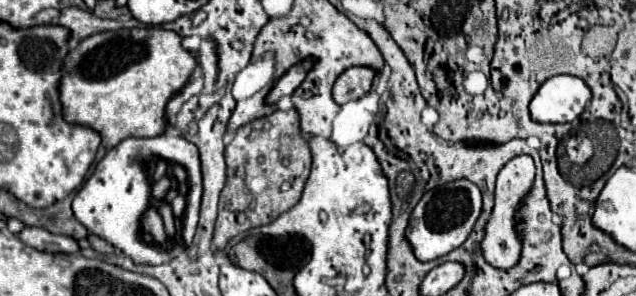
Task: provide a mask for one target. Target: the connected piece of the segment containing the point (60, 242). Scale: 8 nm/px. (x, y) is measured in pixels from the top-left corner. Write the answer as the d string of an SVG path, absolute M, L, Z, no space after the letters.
M25 227L19 233L19 239L27 243L29 247L35 247L39 251L47 253L79 253L79 243L73 237L67 235L55 235L39 227Z

